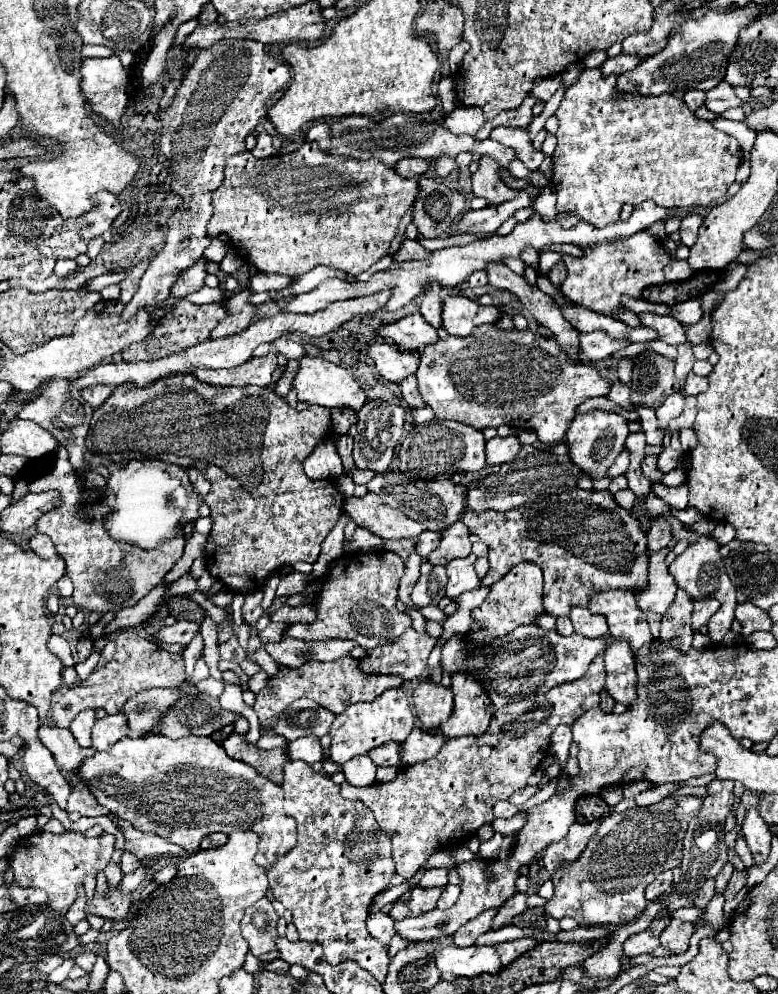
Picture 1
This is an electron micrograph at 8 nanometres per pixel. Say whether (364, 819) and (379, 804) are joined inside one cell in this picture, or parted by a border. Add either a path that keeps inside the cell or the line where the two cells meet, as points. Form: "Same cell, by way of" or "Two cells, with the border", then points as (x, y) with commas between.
Two cells, with the border (340, 786), (341, 795), (344, 798), (360, 801), (374, 813), (378, 826), (390, 838), (392, 845), (391, 857), (395, 864), (395, 873)

